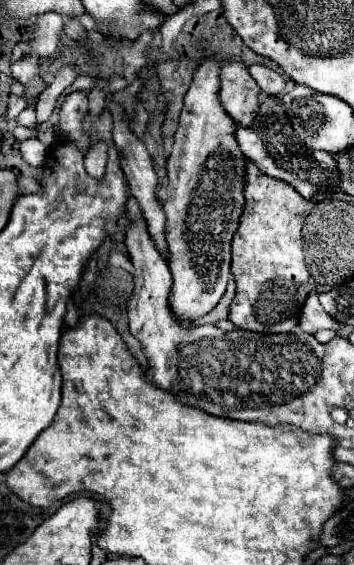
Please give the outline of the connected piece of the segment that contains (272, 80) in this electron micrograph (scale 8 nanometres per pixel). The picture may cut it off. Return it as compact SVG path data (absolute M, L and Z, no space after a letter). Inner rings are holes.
M259 63L249 65L249 73L261 87L263 95L281 95L283 87L285 87L285 79L279 73L275 73L273 69L259 65Z

